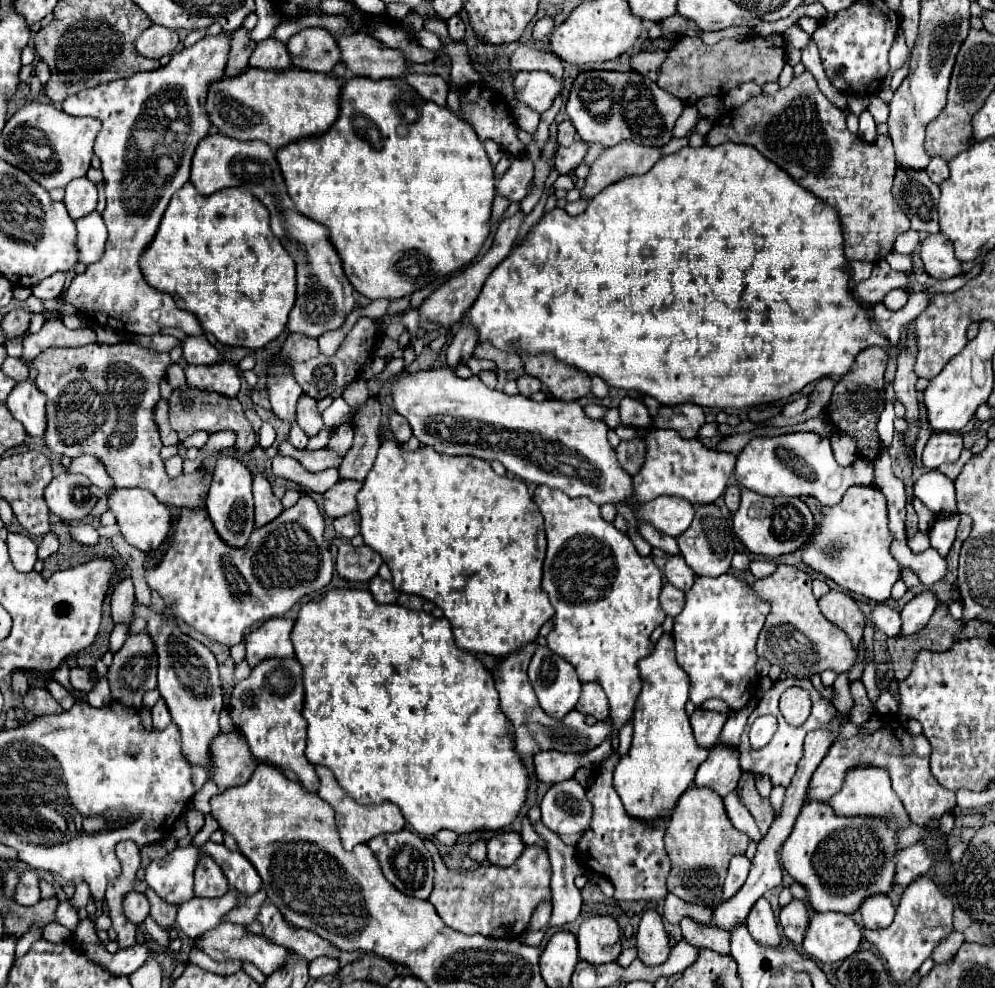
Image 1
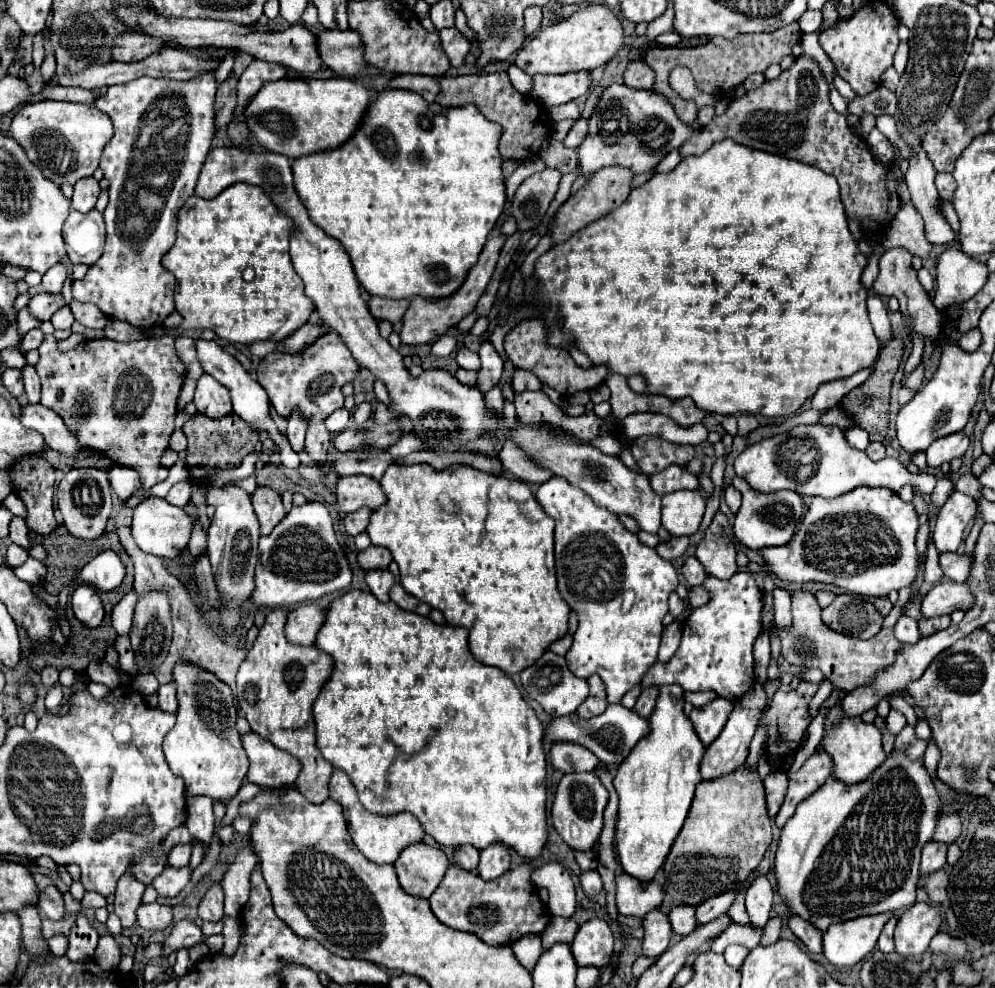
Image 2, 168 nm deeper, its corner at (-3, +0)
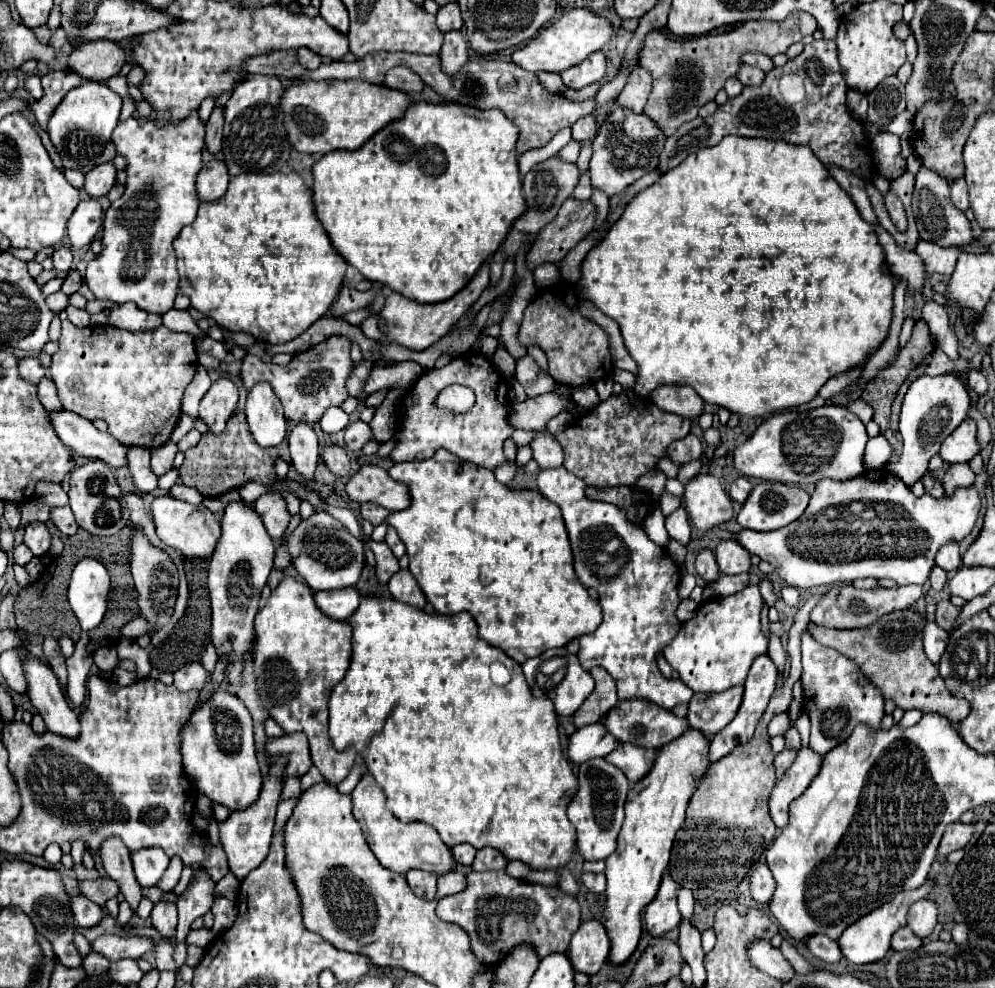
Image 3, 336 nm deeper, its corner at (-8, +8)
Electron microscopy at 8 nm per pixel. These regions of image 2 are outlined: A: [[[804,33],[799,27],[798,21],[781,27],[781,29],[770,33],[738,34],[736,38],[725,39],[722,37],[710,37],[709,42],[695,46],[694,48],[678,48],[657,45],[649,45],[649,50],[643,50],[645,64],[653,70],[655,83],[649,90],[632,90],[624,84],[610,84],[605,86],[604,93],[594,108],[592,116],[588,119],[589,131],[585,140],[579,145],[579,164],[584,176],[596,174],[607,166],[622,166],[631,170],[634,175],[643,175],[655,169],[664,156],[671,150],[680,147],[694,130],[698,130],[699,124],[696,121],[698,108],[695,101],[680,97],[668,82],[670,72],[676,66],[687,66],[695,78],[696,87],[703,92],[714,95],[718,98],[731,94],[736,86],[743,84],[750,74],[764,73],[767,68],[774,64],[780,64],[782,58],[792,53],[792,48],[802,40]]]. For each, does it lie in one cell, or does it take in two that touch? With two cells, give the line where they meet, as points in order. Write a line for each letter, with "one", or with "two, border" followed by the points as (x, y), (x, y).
A: two, border (651, 90), (659, 93), (683, 122), (690, 124), (695, 121)

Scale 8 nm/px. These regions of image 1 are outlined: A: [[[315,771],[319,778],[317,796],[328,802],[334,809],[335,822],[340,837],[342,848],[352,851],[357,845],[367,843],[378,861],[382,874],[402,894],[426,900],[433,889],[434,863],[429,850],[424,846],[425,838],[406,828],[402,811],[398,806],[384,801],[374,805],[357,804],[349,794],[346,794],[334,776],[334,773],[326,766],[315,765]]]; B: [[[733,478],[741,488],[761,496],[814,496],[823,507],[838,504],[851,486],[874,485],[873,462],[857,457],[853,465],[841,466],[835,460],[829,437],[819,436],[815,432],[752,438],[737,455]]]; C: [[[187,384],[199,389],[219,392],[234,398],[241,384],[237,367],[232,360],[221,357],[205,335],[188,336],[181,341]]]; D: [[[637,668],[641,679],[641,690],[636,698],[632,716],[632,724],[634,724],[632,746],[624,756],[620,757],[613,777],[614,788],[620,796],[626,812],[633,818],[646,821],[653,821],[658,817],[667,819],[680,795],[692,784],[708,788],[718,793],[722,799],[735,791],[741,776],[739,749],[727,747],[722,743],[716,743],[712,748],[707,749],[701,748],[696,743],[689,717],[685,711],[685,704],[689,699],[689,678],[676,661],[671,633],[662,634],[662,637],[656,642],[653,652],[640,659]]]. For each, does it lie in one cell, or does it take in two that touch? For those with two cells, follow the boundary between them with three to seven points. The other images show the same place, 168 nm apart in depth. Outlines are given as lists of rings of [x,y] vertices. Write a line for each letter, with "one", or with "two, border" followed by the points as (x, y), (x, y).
A: two, border (405, 825), (403, 828), (393, 832), (379, 833), (367, 843)
B: one
C: two, border (223, 359), (208, 365), (189, 362), (185, 364)
D: two, border (709, 749), (707, 756), (697, 766), (692, 783)

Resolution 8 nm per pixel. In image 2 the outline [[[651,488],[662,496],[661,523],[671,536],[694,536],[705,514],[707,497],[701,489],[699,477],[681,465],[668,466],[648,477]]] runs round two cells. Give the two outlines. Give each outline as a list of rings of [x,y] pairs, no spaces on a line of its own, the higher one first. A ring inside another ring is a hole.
[[[681,465],[668,466],[656,474],[648,477],[651,488],[656,494],[663,495],[676,490],[700,490],[699,477],[691,474]]]
[[[676,490],[663,495],[661,523],[671,536],[694,536],[706,510],[707,497],[700,490]]]

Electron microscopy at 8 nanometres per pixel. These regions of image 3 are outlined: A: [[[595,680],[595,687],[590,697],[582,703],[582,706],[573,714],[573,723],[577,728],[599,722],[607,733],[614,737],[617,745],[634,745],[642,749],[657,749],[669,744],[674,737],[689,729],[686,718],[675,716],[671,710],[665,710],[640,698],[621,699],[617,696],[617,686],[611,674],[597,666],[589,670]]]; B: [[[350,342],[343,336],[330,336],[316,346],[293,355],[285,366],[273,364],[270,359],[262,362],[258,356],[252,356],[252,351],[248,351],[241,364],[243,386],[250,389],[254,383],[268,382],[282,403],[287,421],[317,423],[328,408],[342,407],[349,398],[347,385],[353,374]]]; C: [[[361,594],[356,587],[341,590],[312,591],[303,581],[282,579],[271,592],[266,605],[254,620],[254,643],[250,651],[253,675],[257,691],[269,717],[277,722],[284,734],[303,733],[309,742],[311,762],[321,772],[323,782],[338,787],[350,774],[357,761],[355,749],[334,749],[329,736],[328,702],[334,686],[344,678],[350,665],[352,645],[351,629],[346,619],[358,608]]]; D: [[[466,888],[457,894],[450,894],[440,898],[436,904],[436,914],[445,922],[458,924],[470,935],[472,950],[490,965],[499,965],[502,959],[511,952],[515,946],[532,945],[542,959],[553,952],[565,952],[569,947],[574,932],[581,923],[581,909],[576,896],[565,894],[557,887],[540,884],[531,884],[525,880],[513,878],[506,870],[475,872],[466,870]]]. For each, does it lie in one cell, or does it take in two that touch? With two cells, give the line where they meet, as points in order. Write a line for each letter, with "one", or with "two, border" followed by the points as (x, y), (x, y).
A: two, border (620, 700), (609, 710), (599, 721)
B: one
C: two, border (313, 591), (312, 598), (314, 604), (322, 613), (332, 619), (344, 621)
D: one

